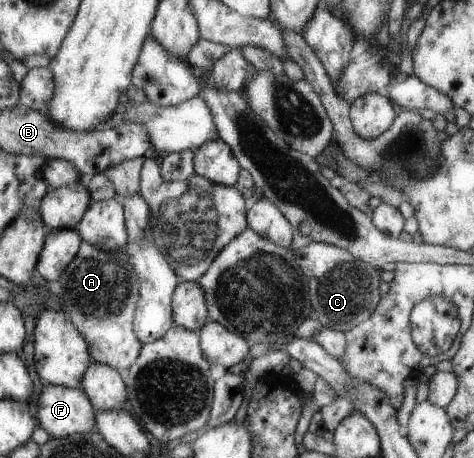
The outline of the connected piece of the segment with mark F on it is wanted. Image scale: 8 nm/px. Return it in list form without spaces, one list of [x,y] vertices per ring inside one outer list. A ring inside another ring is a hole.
[[[45,384],[38,398],[40,429],[51,437],[62,439],[74,433],[85,433],[95,430],[96,409],[82,389],[60,385]]]

